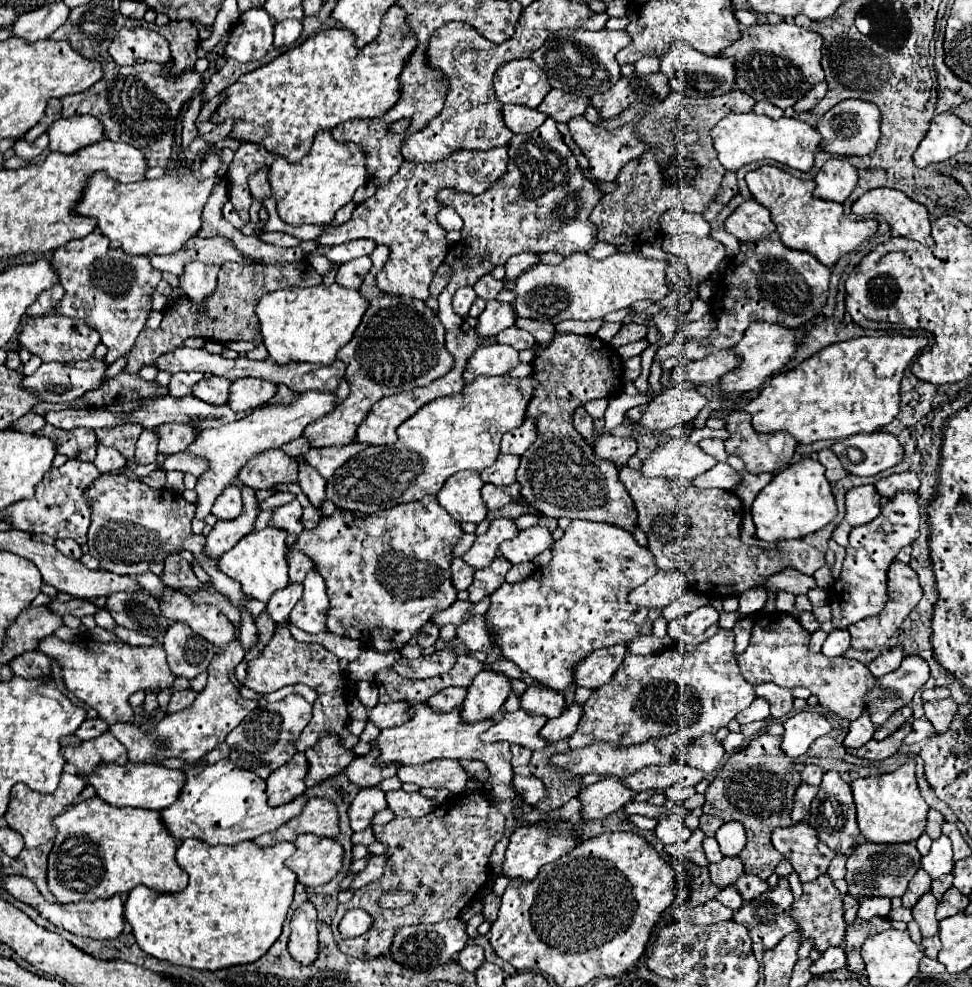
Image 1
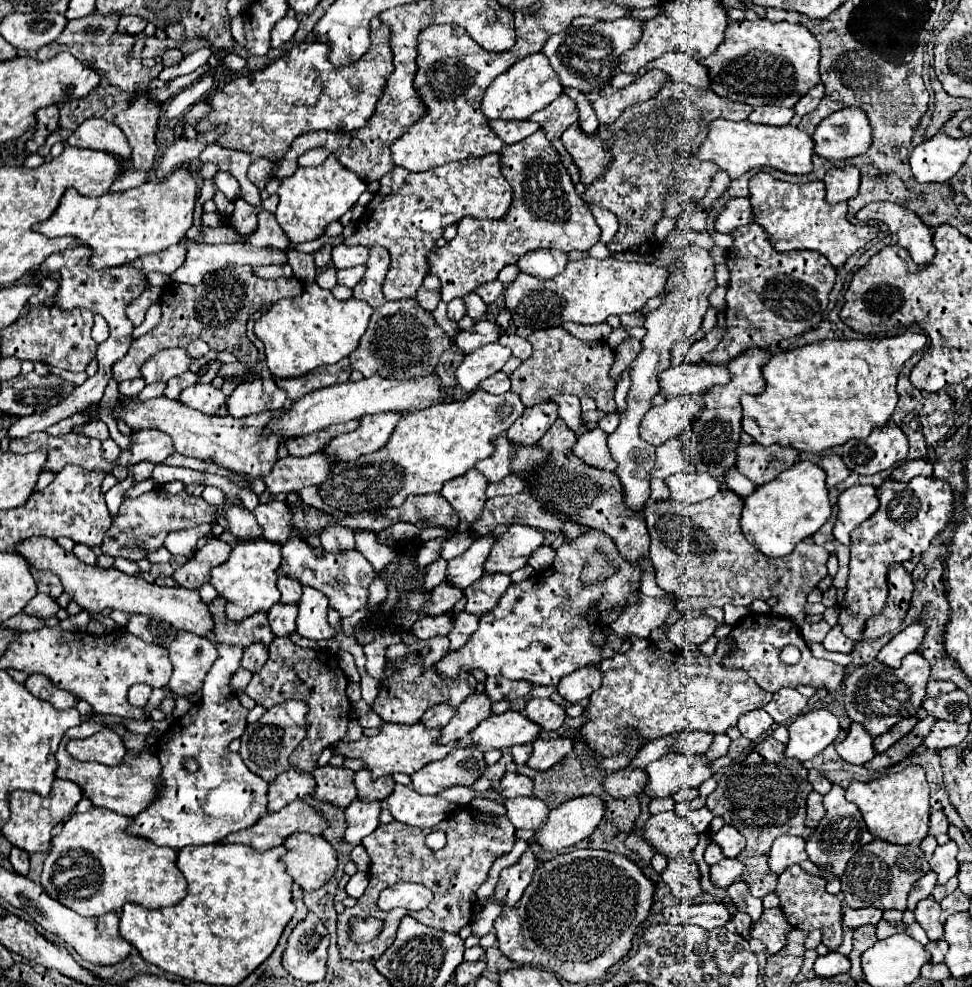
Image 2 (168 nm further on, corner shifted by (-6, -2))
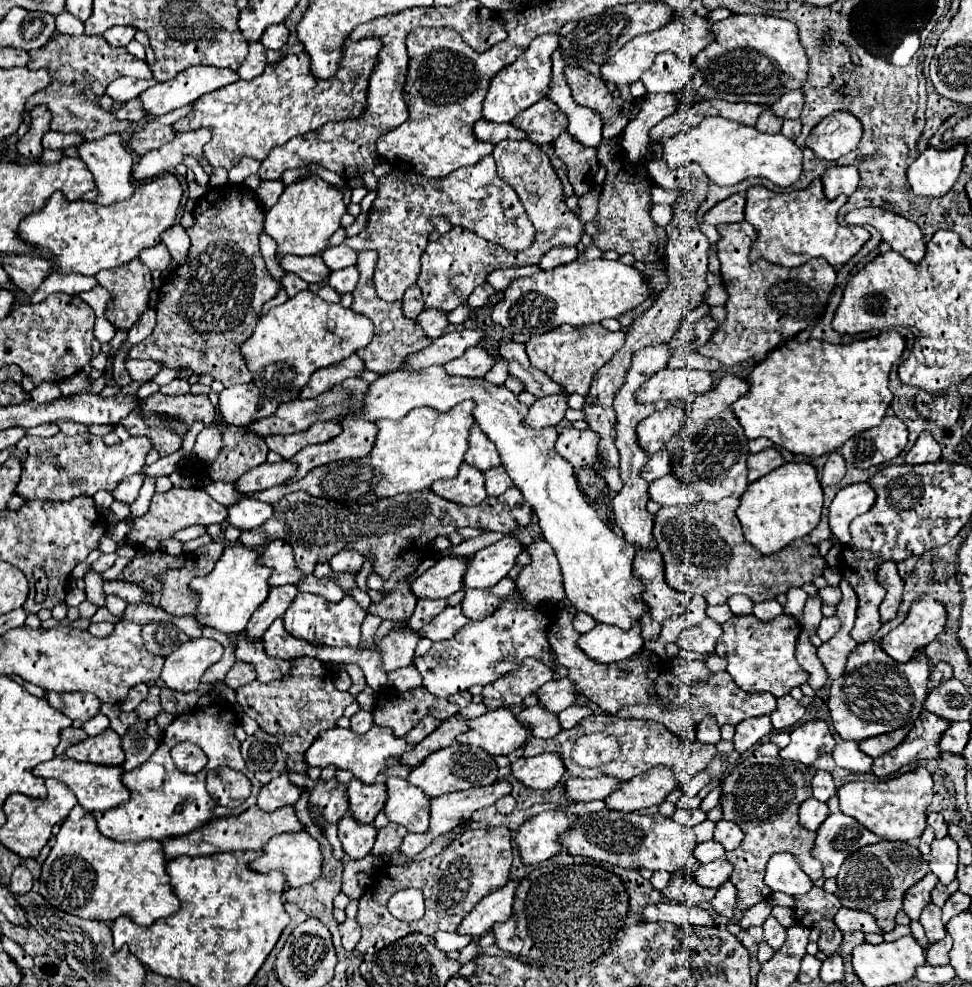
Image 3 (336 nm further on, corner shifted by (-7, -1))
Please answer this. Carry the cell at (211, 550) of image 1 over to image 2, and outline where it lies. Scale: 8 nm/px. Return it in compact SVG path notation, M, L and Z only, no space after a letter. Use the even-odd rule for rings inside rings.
M209 537L207 545L199 549L183 567L175 571L175 579L181 587L187 589L197 589L201 583L209 579L209 571L231 555L231 545L219 537Z

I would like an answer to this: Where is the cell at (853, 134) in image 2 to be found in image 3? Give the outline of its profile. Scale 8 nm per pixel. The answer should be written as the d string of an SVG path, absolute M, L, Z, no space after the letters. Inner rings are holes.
M848 112L826 116L806 138L806 146L822 160L838 160L852 152L862 138L862 124Z

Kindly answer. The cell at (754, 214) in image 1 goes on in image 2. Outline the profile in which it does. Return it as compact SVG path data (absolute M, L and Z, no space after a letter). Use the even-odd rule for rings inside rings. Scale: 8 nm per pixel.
M735 197L725 205L723 213L717 217L715 229L721 233L731 233L737 227L753 223L753 221L755 221L755 213L751 209L749 199L747 197Z

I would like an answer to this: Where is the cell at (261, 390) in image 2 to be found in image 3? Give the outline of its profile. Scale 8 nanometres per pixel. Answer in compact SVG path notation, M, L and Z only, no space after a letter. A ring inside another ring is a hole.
M252 384L244 386L230 386L220 392L218 410L226 424L234 426L248 426L256 420L268 418L278 408L276 402L264 398L260 390Z

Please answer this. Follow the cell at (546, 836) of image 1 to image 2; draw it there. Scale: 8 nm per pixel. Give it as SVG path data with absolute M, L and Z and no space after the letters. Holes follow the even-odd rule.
M527 849L515 865L501 871L493 901L501 901L503 905L515 905L523 897L527 885L533 879L533 873L539 865L541 865L541 861L537 859L537 855L531 849Z

